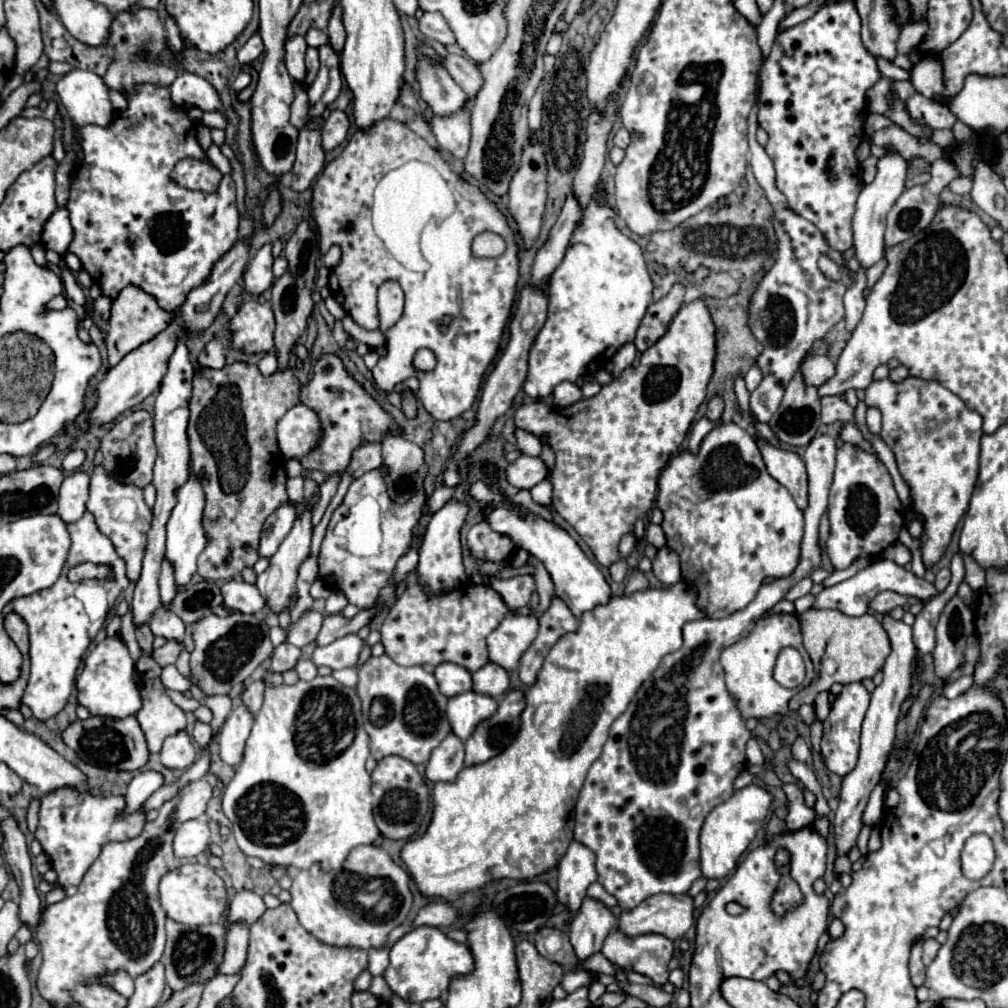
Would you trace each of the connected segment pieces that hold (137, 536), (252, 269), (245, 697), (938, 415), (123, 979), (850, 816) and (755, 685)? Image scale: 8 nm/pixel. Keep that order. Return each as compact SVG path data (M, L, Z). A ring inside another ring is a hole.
M96 465L90 475L90 499L86 503L86 509L96 517L98 529L112 541L118 555L126 561L126 571L130 581L138 581L144 551L148 545L148 531L152 525L152 509L144 501L144 491L136 485L126 485L116 481L106 473L102 465Z
M266 243L264 247L260 247L256 251L256 255L252 257L246 273L244 273L244 287L242 287L242 293L246 295L262 295L266 289L270 289L272 281L274 281L274 275L272 275L272 245Z
M256 681L256 683L250 683L244 687L242 691L242 705L252 713L256 715L260 711L260 705L262 705L262 695L264 693L264 681Z
M906 377L898 383L890 379L874 381L864 397L868 407L878 407L882 411L882 431L880 437L892 447L898 469L904 481L910 485L910 493L914 499L914 509L924 517L924 533L922 533L922 559L926 567L934 565L944 549L950 543L952 531L964 511L968 509L976 477L978 477L978 457L980 457L980 439L982 439L982 417L972 413L964 401L948 391L944 385L936 381L926 381L920 377Z
M118 971L114 975L106 975L102 981L110 983L120 993L134 993L134 979L124 971Z
M890 615L882 619L882 625L890 637L892 653L888 655L884 663L884 681L874 689L870 707L866 711L866 719L862 725L862 745L860 745L860 757L858 765L852 773L848 773L842 779L842 791L840 791L840 807L836 811L836 849L840 855L846 855L852 845L856 845L856 837L862 829L860 815L866 807L866 801L870 797L870 791L880 781L880 775L884 771L884 763L888 761L888 755L892 753L892 741L896 735L896 723L900 717L900 709L904 699L910 695L910 663L916 653L914 641L912 641L912 627L908 627L904 621L894 621Z
M782 613L782 615L774 615L774 617L762 617L748 637L740 639L738 643L734 643L722 651L720 663L726 671L726 687L738 699L738 707L740 707L740 713L744 715L744 719L750 719L750 717L762 719L762 717L770 717L774 713L786 713L790 697L802 689L802 687L786 689L786 687L778 685L772 677L776 657L778 657L780 649L784 649L784 647L794 647L802 653L804 663L806 663L806 681L802 683L802 687L808 687L814 677L814 669L812 669L812 661L802 645L802 633L800 633L800 623L798 623L796 615Z

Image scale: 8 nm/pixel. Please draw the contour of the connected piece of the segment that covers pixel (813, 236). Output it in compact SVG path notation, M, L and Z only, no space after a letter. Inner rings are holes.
M778 209L772 215L772 227L778 241L778 257L772 269L762 277L748 307L748 327L762 347L756 367L762 371L760 385L750 393L750 411L758 421L768 423L780 405L784 387L798 371L802 359L810 353L814 341L820 341L840 319L844 319L842 297L854 285L854 273L844 261L844 253L830 247L826 237L804 217L790 209ZM828 255L840 267L840 279L828 279L818 267L818 259Z

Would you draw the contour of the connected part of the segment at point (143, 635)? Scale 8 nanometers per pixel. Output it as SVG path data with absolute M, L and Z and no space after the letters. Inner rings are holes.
M138 627L136 629L136 639L142 647L144 653L152 653L152 641L154 641L154 635L150 631L150 627Z

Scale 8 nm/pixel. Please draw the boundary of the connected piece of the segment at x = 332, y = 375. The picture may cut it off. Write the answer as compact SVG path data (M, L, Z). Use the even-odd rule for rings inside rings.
M324 353L314 363L314 375L306 385L300 385L300 401L314 409L322 421L322 437L320 445L300 459L300 463L308 469L316 469L326 473L330 479L334 473L342 475L350 465L352 453L364 443L382 443L386 435L402 435L396 419L384 411L376 399L368 395L368 391L346 371L342 359L334 353Z

